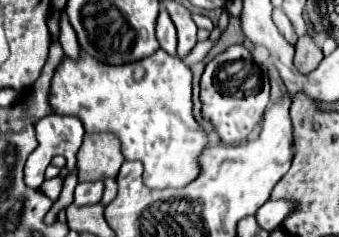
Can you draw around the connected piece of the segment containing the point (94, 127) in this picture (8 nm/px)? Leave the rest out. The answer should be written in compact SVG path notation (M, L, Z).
M80 50L76 60L64 56L50 84L50 108L56 114L82 118L86 134L118 134L124 160L140 160L144 164L144 184L148 188L182 188L200 172L196 156L202 152L206 136L192 116L192 72L178 56L172 58L164 50L156 50L150 58L142 58L126 66L106 66L106 62L98 62L84 50Z

